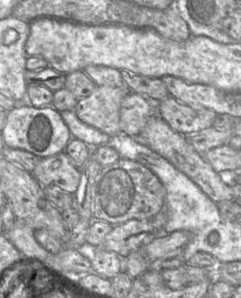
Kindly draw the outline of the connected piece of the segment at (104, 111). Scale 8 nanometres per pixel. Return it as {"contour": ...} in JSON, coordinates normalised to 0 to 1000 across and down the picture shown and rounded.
{"contour":[[[519,282],[506,289],[402,289],[382,312],[340,332],[320,336],[307,376],[328,403],[353,416],[394,426],[427,446],[469,460],[502,446],[498,430],[498,362],[506,336],[544,305]]]}

